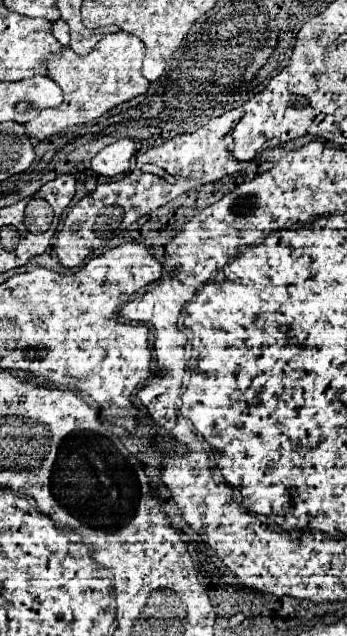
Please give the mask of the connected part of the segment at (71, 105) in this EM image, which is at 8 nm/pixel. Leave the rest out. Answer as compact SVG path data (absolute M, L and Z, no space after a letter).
M124 31L116 35L106 35L86 57L78 57L70 47L62 49L62 57L50 59L50 79L54 79L64 93L60 107L44 109L36 119L26 123L32 139L48 139L52 135L64 133L68 127L84 125L100 119L110 109L142 95L148 91L148 79L140 73L144 59L144 43Z

